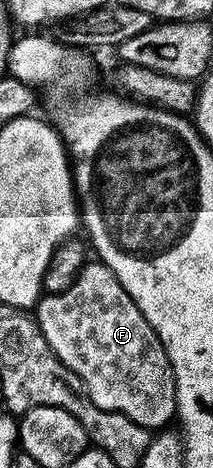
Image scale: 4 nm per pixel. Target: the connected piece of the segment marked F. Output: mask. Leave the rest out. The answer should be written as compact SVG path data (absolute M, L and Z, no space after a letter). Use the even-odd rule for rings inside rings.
M92 260L87 263L77 275L76 279L70 288L66 289L61 294L49 294L41 297L38 305L35 307L34 315L35 325L38 327L40 335L44 337L46 344L50 346L53 353L56 354L58 361L63 364L65 371L69 375L77 374L80 377L79 385L82 387L83 393L86 395L89 402L93 402L100 410L105 410L111 414L121 414L130 420L134 420L134 424L138 424L142 428L153 432L163 431L165 428L177 421L176 413L176 377L172 371L172 365L168 363L168 355L164 352L164 347L160 345L156 333L152 331L152 326L142 316L142 312L138 308L138 304L128 295L126 288L122 288L122 284L114 272L110 272L110 268L106 268L103 262Z

